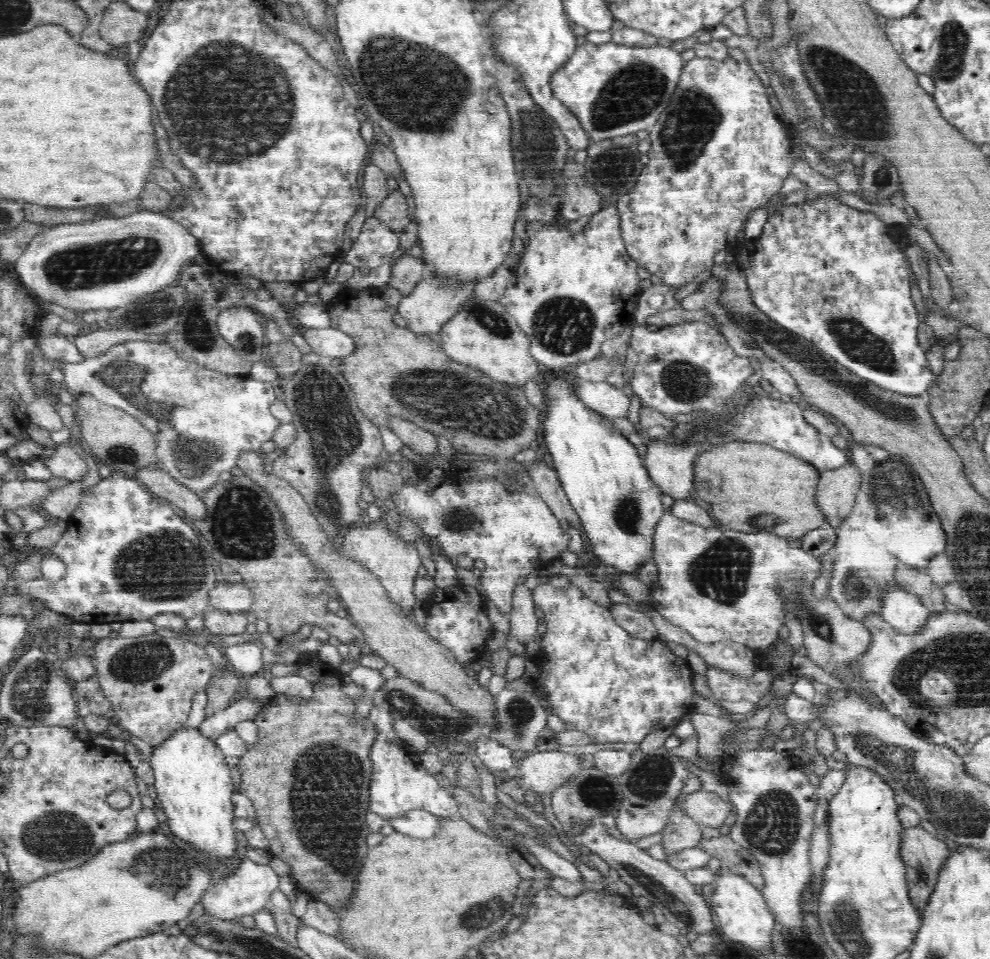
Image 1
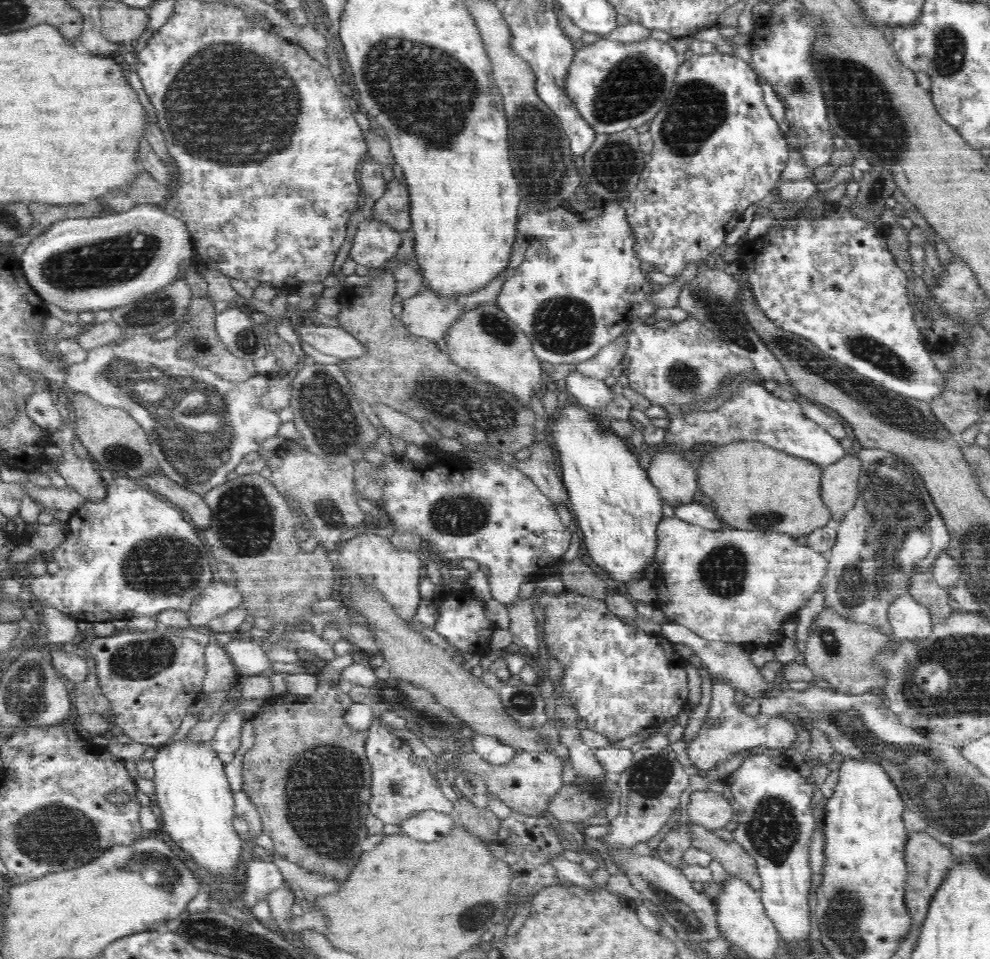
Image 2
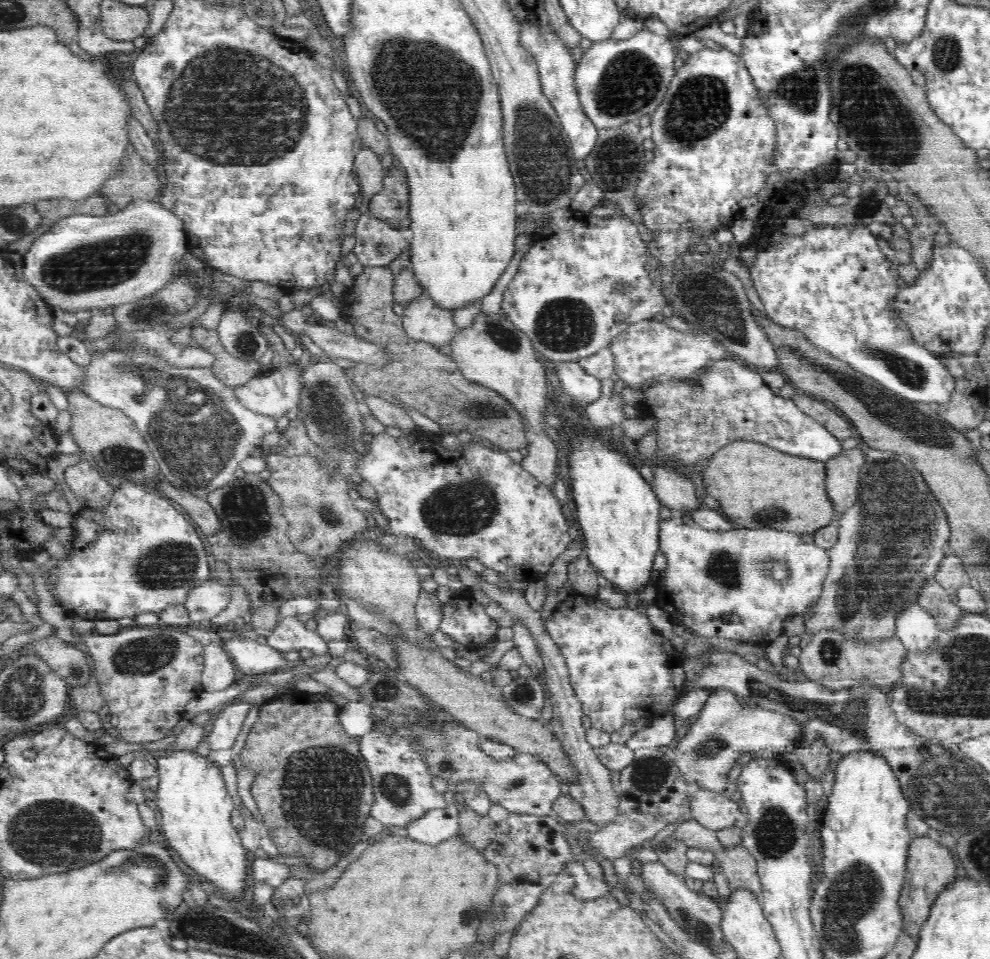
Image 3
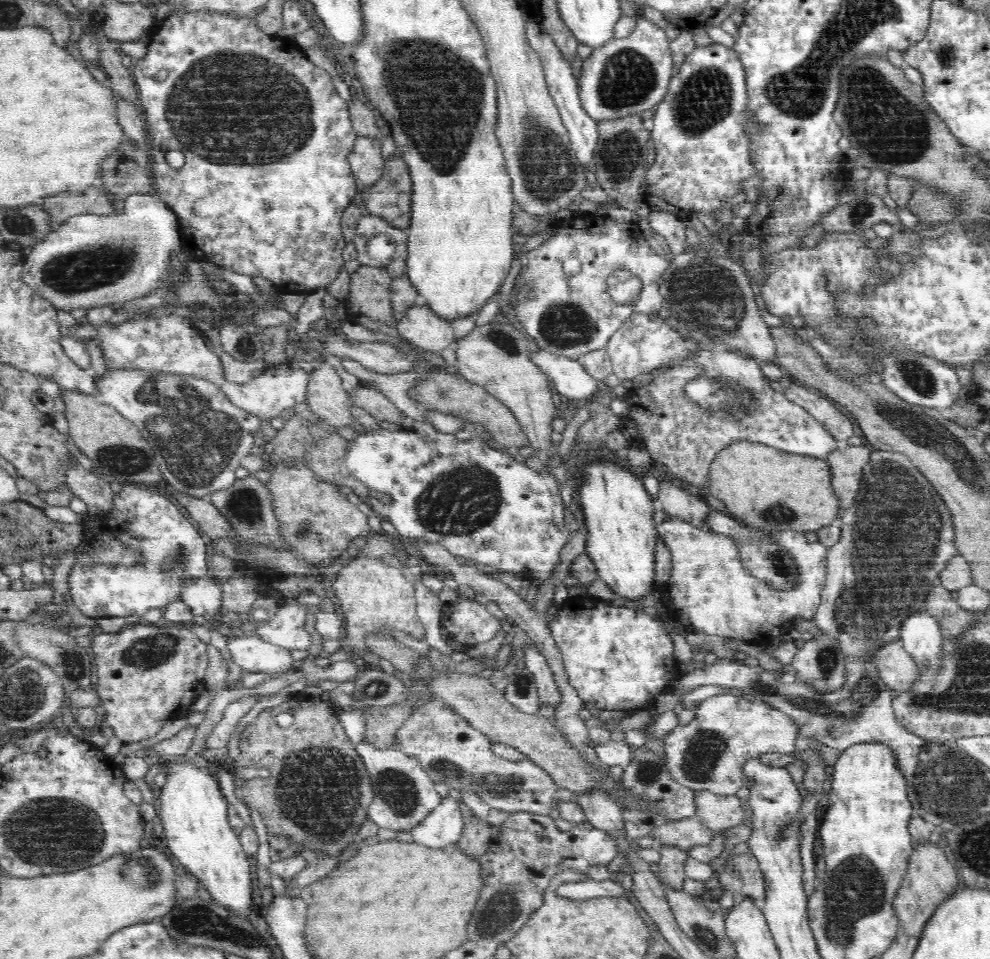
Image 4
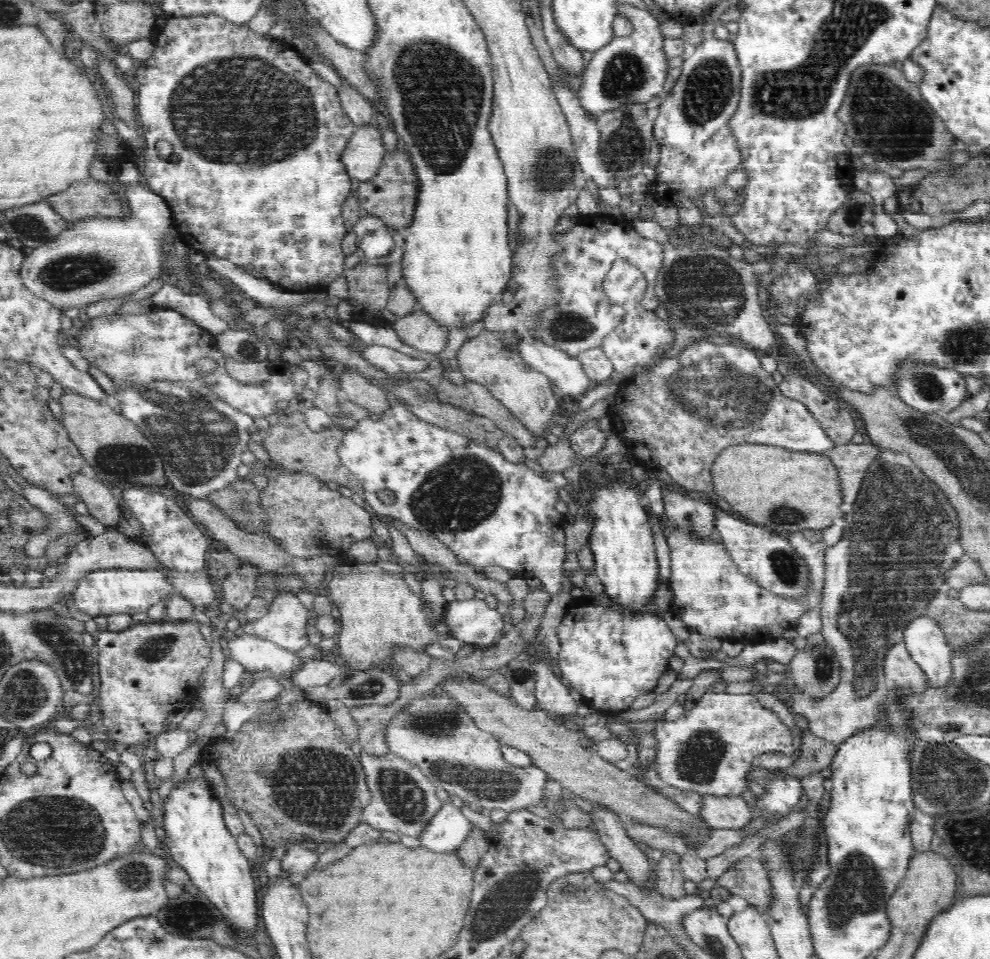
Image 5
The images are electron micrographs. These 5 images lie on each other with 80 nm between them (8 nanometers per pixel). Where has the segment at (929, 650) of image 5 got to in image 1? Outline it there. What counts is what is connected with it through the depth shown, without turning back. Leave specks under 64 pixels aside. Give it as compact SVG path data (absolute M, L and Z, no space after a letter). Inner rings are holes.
M900 587L884 596L880 614L898 633L906 635L918 632L930 615L931 612L916 595Z

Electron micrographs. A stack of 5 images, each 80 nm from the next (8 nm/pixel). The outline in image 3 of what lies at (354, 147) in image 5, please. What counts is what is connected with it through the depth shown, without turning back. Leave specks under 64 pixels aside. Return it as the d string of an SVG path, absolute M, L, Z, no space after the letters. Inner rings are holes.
M366 144L357 151L356 158L353 159L353 169L361 188L356 208L362 215L366 215L369 214L369 199L381 190L385 171L379 155Z

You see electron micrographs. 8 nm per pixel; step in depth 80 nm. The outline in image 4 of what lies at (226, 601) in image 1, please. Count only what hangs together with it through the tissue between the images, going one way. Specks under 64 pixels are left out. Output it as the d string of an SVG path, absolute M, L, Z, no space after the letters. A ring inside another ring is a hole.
M188 578L182 588L181 599L190 607L195 621L205 619L213 623L213 616L222 604L222 586L209 578Z

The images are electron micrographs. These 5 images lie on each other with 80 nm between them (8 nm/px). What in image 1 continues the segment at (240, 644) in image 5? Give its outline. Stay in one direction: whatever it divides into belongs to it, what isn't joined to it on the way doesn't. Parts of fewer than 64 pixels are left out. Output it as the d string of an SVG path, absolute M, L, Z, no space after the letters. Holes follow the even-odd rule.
M256 640L231 645L224 649L233 670L241 676L256 675L263 668L263 647Z

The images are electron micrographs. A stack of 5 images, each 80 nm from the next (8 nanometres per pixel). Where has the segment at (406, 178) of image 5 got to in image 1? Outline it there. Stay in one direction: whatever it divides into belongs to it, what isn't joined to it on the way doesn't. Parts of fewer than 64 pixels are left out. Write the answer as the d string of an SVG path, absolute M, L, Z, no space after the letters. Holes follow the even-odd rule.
M399 189L390 191L381 200L373 216L400 234L410 222L410 212L408 212L406 197Z

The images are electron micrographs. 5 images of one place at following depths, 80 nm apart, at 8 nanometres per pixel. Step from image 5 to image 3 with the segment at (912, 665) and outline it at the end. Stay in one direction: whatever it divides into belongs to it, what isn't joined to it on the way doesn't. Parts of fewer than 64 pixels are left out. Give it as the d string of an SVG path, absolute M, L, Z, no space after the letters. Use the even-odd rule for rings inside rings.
M822 629L808 639L808 644L801 650L798 663L809 681L814 681L828 690L849 688L862 679L889 689L902 685L902 664L906 662L907 656L906 647L896 636L872 644L861 644L857 638L845 640L845 636L841 636L836 629Z

